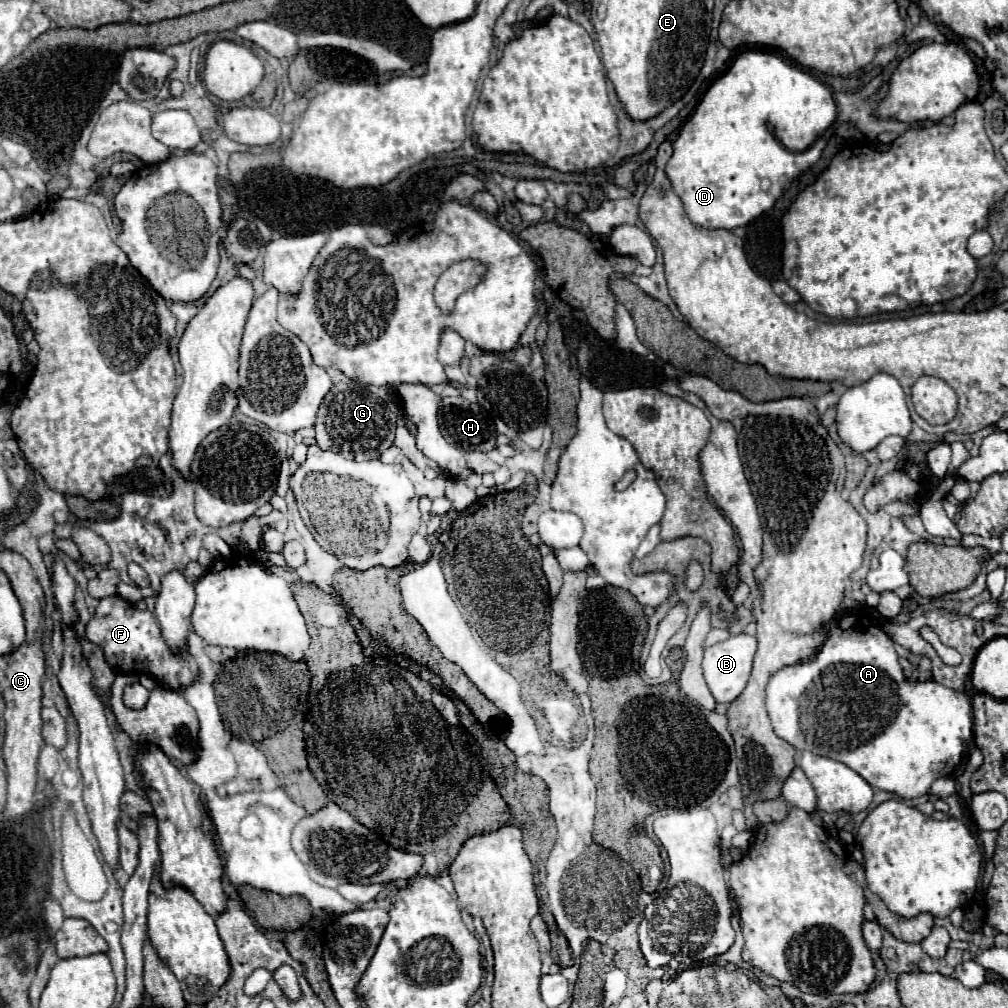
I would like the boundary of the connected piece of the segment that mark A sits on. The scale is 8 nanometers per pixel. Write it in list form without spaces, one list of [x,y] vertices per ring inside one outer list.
[[[854,613],[844,615],[828,629],[822,647],[810,659],[774,673],[768,681],[766,699],[768,715],[780,739],[794,749],[808,749],[816,755],[836,759],[854,769],[874,789],[896,793],[902,799],[926,795],[930,785],[946,775],[948,759],[952,773],[960,763],[964,743],[972,733],[970,697],[936,681],[908,683],[898,663],[894,643],[886,631],[876,625],[864,627],[864,619],[856,619]]]

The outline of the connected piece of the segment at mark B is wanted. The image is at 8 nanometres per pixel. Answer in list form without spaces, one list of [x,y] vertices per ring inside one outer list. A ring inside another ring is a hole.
[[[746,633],[732,635],[732,637],[712,645],[704,651],[702,671],[704,671],[704,679],[708,683],[708,689],[710,689],[712,697],[716,699],[716,703],[728,705],[744,691],[744,687],[748,683],[748,677],[750,677],[754,653],[756,653],[756,637],[746,635]]]

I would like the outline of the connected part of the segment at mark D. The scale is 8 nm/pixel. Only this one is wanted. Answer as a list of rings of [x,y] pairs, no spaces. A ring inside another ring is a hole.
[[[744,51],[736,57],[730,71],[711,84],[694,115],[684,123],[674,141],[674,155],[664,171],[672,183],[672,191],[682,199],[684,211],[694,225],[732,231],[752,223],[762,213],[772,209],[790,183],[820,159],[822,149],[826,147],[826,139],[820,135],[834,123],[834,119],[836,103],[832,91],[824,83],[809,72],[786,63],[780,56]],[[761,126],[768,132],[772,128],[772,137],[761,137]]]

